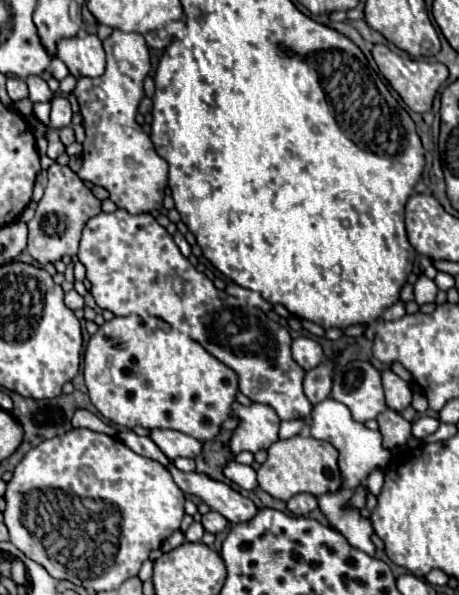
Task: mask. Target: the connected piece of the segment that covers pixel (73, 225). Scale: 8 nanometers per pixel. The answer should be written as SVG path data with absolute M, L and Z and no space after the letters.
M52 164L48 168L48 186L42 200L38 202L36 216L28 222L28 252L40 264L54 264L62 256L76 256L82 228L90 218L102 212L100 200L92 194L90 188L78 178L70 166Z

